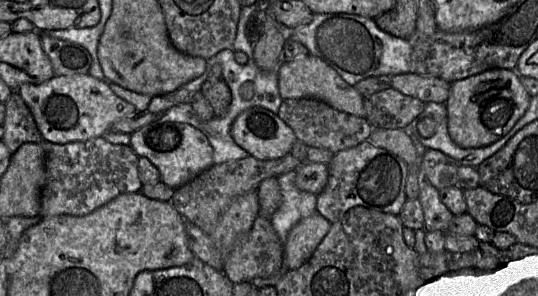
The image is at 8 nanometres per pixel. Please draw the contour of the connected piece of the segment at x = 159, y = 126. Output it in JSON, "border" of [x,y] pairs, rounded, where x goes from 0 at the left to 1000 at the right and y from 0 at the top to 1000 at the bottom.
{"border":[[[283,412],[243,456],[242,493],[258,530],[270,530],[292,564],[299,611],[312,632],[331,639],[398,557],[396,500],[383,456],[362,429],[329,412]]]}

